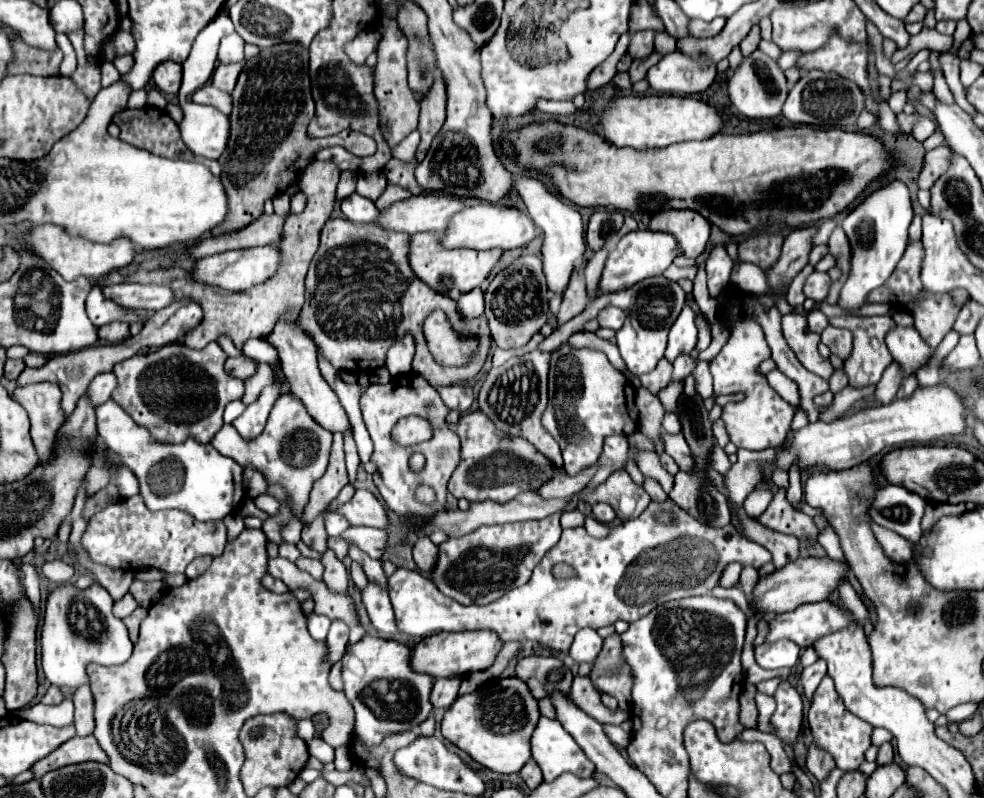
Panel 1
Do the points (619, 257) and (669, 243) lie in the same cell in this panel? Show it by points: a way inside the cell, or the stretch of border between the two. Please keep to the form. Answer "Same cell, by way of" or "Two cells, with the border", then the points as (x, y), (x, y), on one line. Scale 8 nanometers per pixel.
Same cell, by way of (646, 259)

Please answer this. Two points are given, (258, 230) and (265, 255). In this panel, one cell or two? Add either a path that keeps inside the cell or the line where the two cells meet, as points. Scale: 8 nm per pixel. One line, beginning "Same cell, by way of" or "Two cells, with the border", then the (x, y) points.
Two cells, with the border (198, 259), (202, 259), (206, 256), (213, 256), (214, 254), (229, 252), (230, 250), (255, 248), (272, 244), (278, 245)

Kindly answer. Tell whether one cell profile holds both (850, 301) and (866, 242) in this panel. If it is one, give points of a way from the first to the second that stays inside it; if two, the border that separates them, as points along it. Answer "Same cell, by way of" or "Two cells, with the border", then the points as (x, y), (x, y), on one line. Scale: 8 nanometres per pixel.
Same cell, by way of (857, 290)

